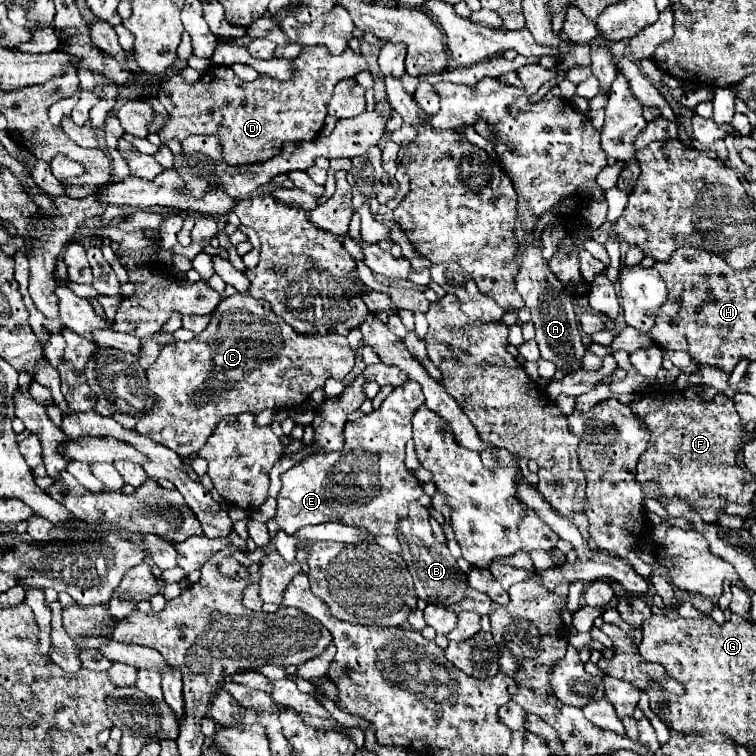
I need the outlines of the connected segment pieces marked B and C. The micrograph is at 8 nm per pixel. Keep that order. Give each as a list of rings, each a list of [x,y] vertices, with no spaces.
[[[413,502],[409,506],[409,514],[401,518],[399,522],[399,544],[401,544],[401,556],[407,562],[407,568],[415,580],[417,596],[427,604],[439,604],[447,610],[455,610],[455,604],[461,604],[463,610],[475,610],[479,614],[489,614],[491,600],[479,594],[477,590],[471,590],[465,574],[459,570],[457,560],[451,556],[447,544],[439,542],[433,536],[433,530],[429,526],[429,512],[423,504]]]
[[[237,292],[219,302],[217,310],[211,314],[209,326],[199,336],[189,342],[173,340],[163,346],[157,362],[147,370],[147,386],[155,394],[155,406],[150,413],[139,418],[137,432],[175,450],[181,458],[191,456],[207,442],[225,416],[243,412],[259,414],[265,408],[295,410],[309,400],[313,390],[323,388],[327,378],[343,380],[353,366],[355,354],[345,336],[299,336],[267,302]]]

